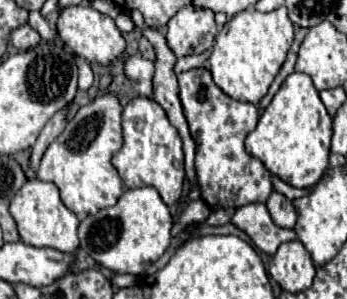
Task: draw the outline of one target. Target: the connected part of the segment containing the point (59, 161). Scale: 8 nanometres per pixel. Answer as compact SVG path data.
M109 92L97 96L77 110L77 114L67 122L65 130L43 154L37 178L43 182L53 182L61 192L63 204L79 218L97 214L101 208L113 206L123 194L123 182L111 164L113 154L121 146L121 104L117 96Z

